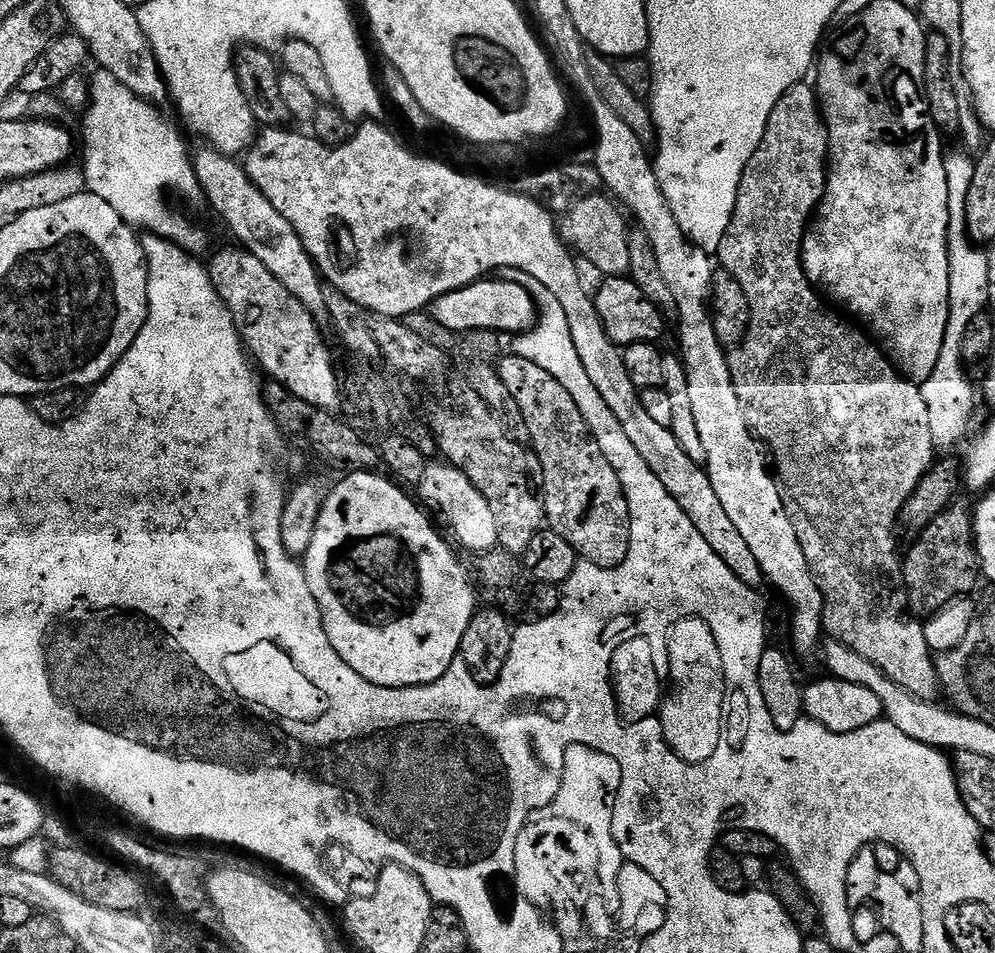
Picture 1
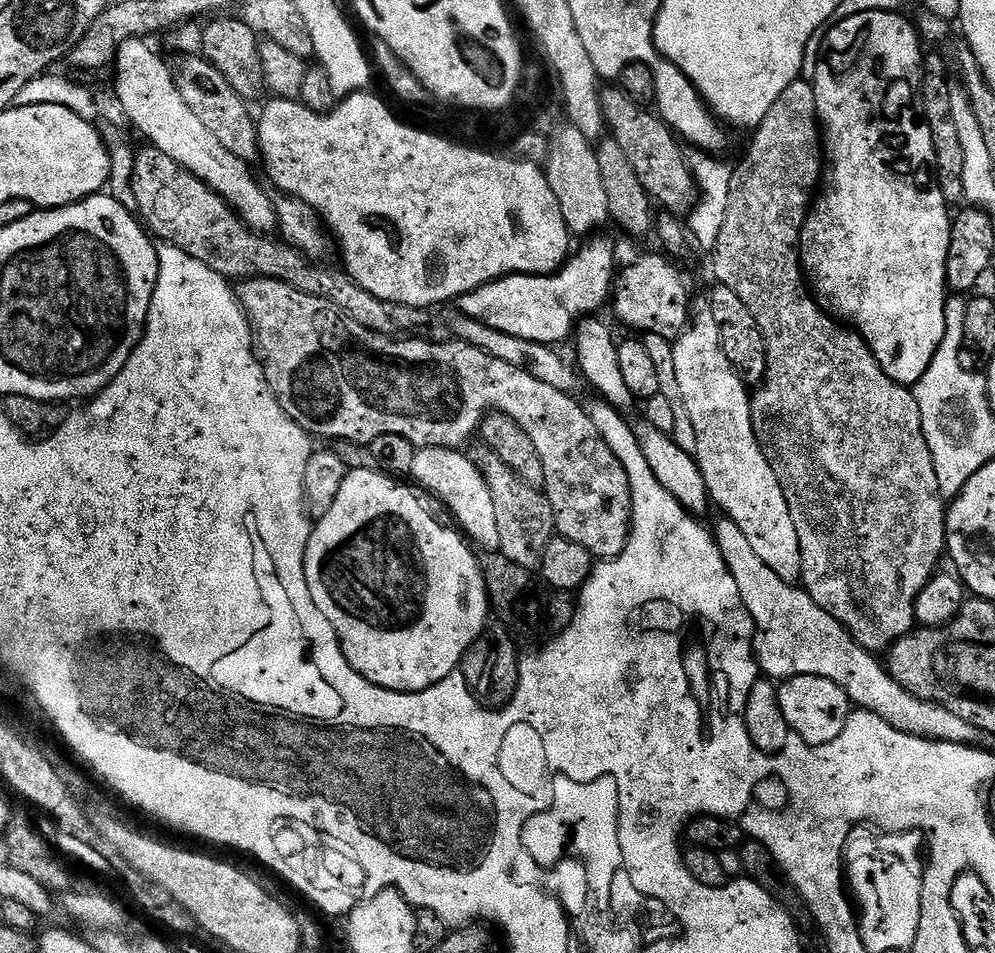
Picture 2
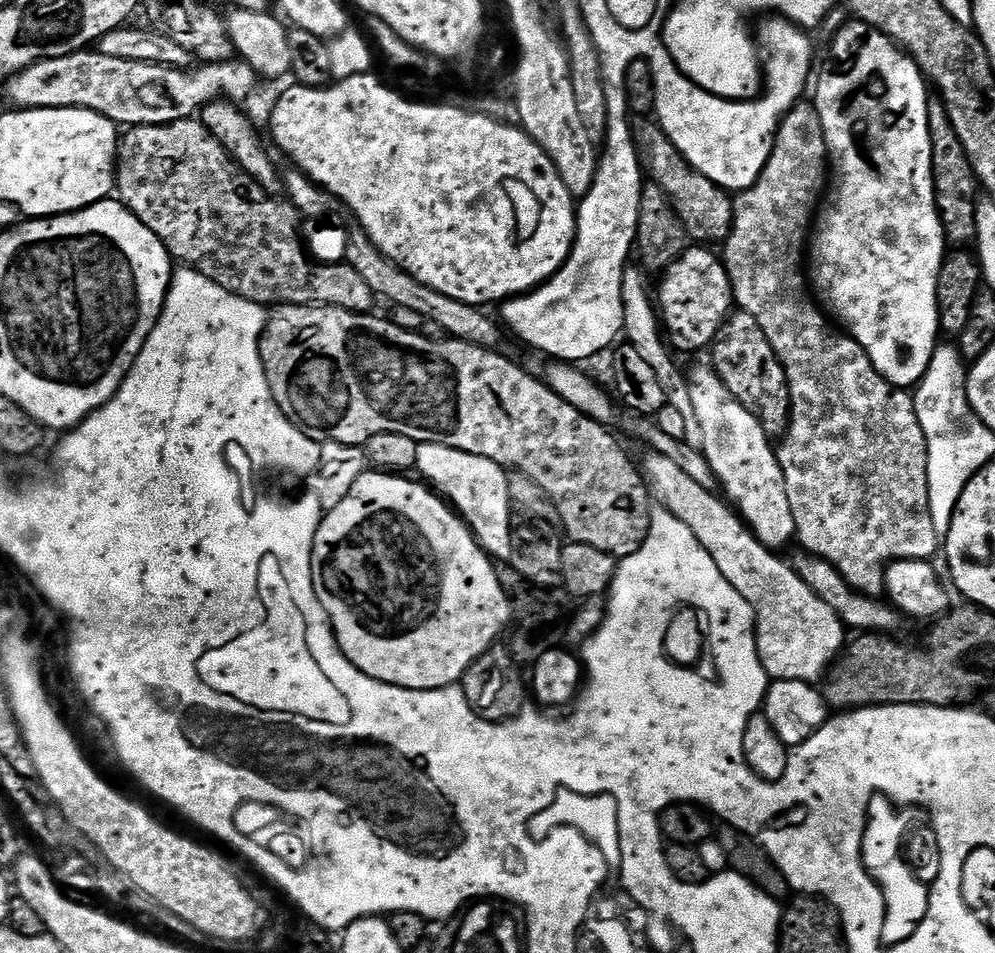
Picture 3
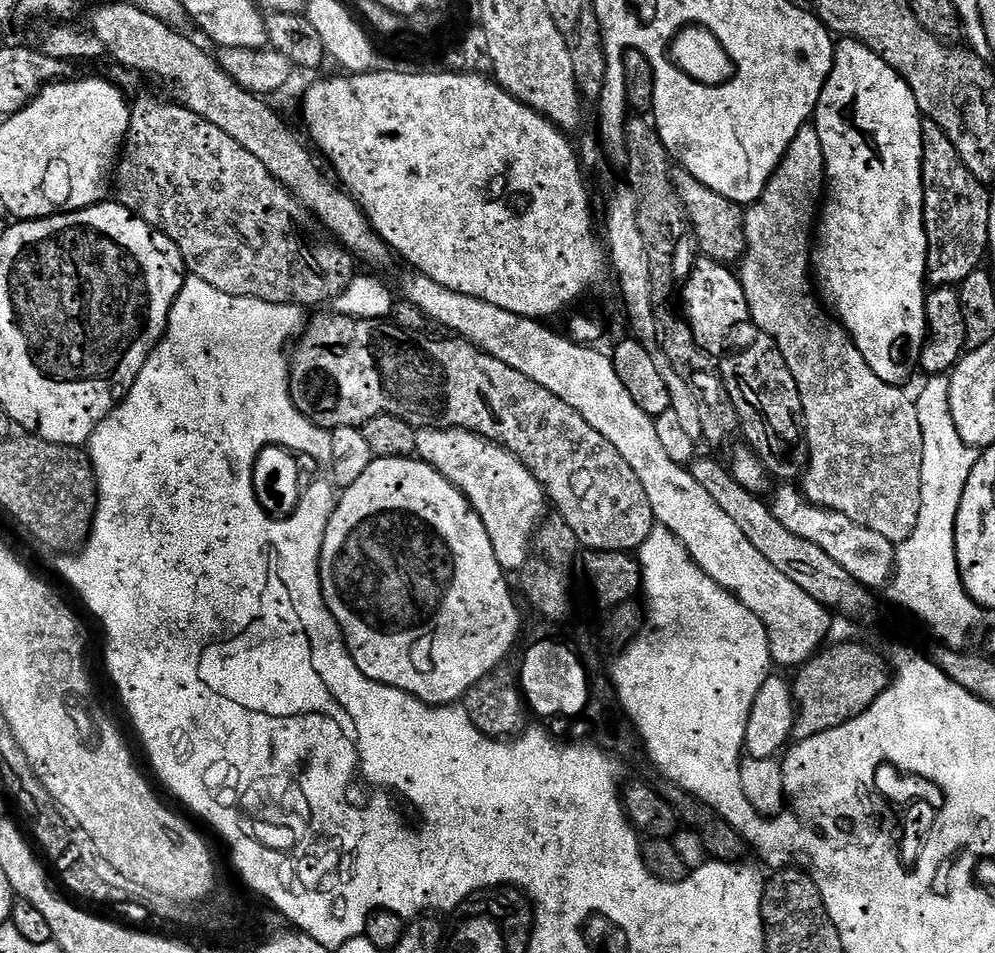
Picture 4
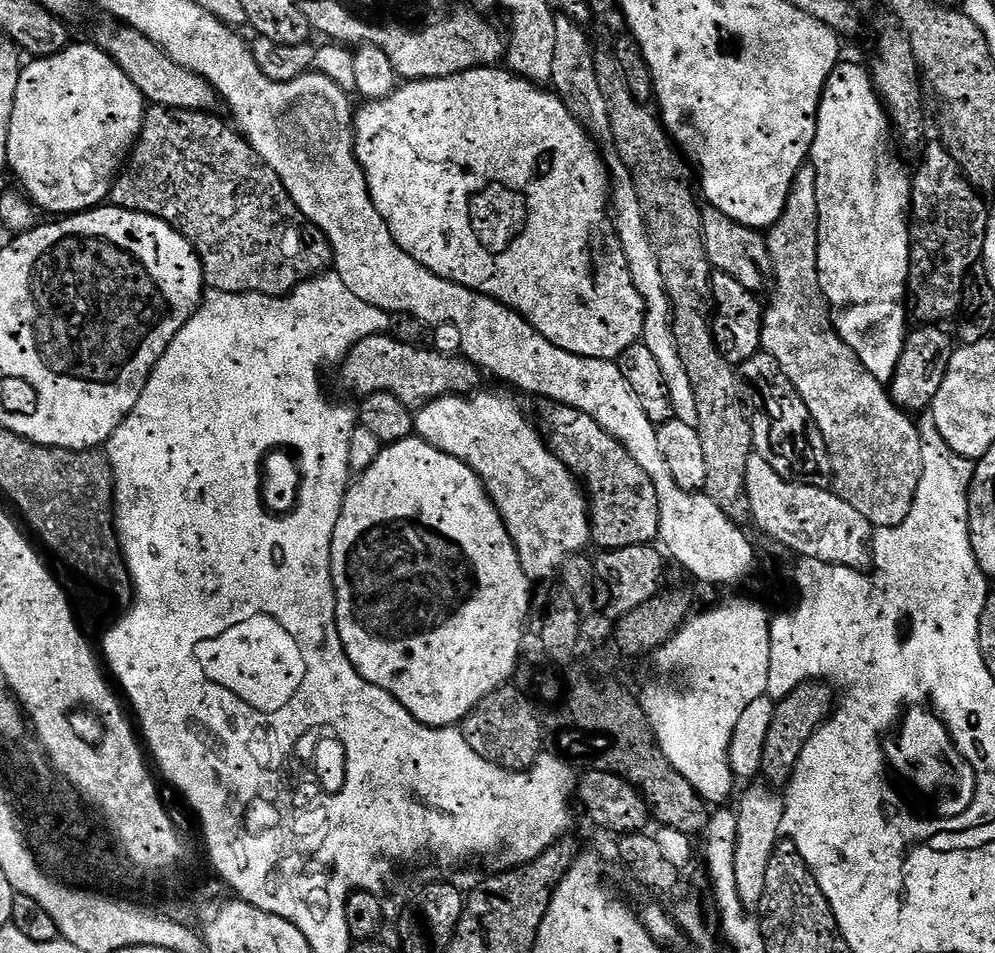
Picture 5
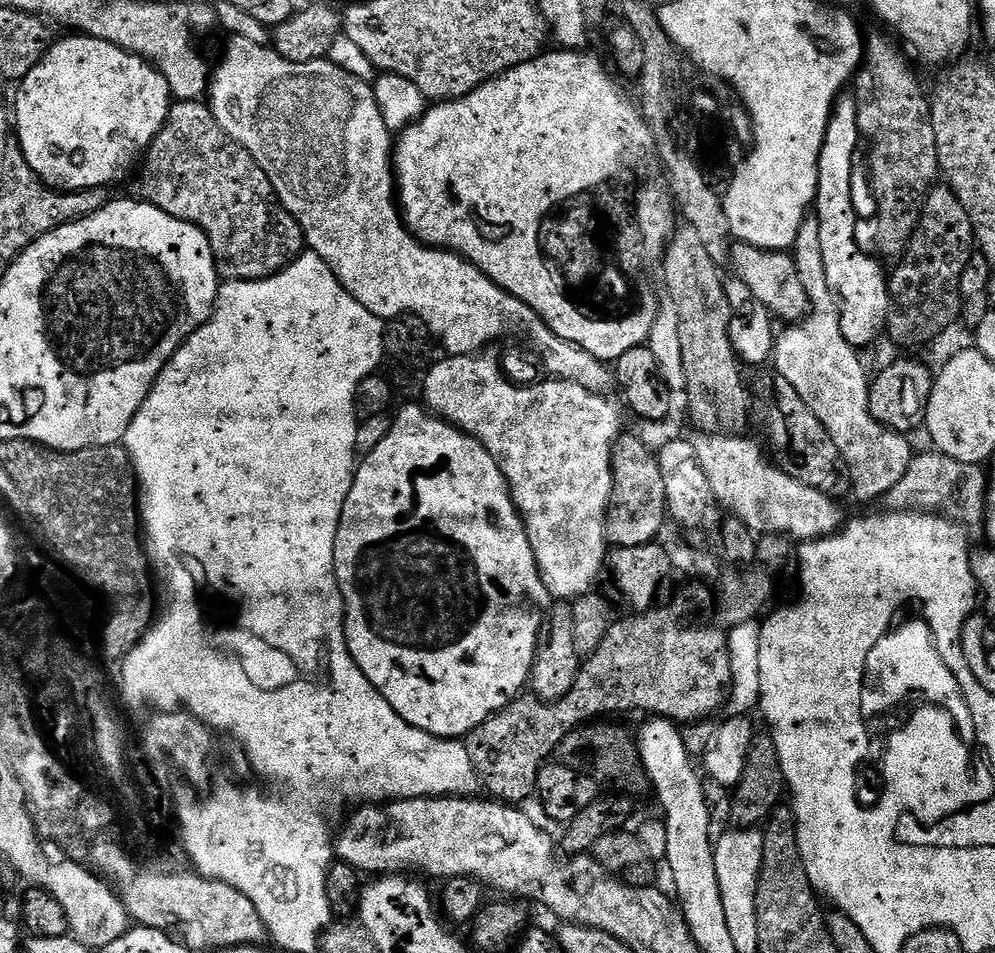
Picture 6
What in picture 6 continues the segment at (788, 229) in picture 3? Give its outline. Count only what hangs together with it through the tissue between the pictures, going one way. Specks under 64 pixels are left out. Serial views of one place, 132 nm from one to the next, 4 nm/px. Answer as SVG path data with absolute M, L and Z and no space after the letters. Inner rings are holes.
M814 214L805 216L790 255L796 263L798 279L806 290L809 309L803 320L785 327L788 329L777 335L774 345L775 371L786 378L794 390L798 390L802 402L810 406L818 422L822 422L830 434L834 446L838 446L848 467L854 496L860 500L887 497L888 492L902 480L902 474L906 474L914 449L908 445L907 435L878 423L870 414L870 372L860 361L861 353L846 342L842 334L840 311L834 302L834 294L830 294L826 266L822 262L822 230Z

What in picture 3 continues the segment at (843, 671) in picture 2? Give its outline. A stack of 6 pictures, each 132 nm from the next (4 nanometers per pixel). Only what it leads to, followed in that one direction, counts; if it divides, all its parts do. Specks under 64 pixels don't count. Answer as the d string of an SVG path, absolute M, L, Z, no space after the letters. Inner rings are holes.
M653 451L647 455L644 464L642 460L642 472L659 507L668 508L670 514L694 530L694 538L718 562L718 570L722 570L726 582L750 602L756 615L756 649L766 674L772 680L819 681L819 676L821 679L831 669L846 644L846 626L838 614L802 582L787 559L779 560L773 549L760 543L752 529L719 495L698 486L670 458Z

